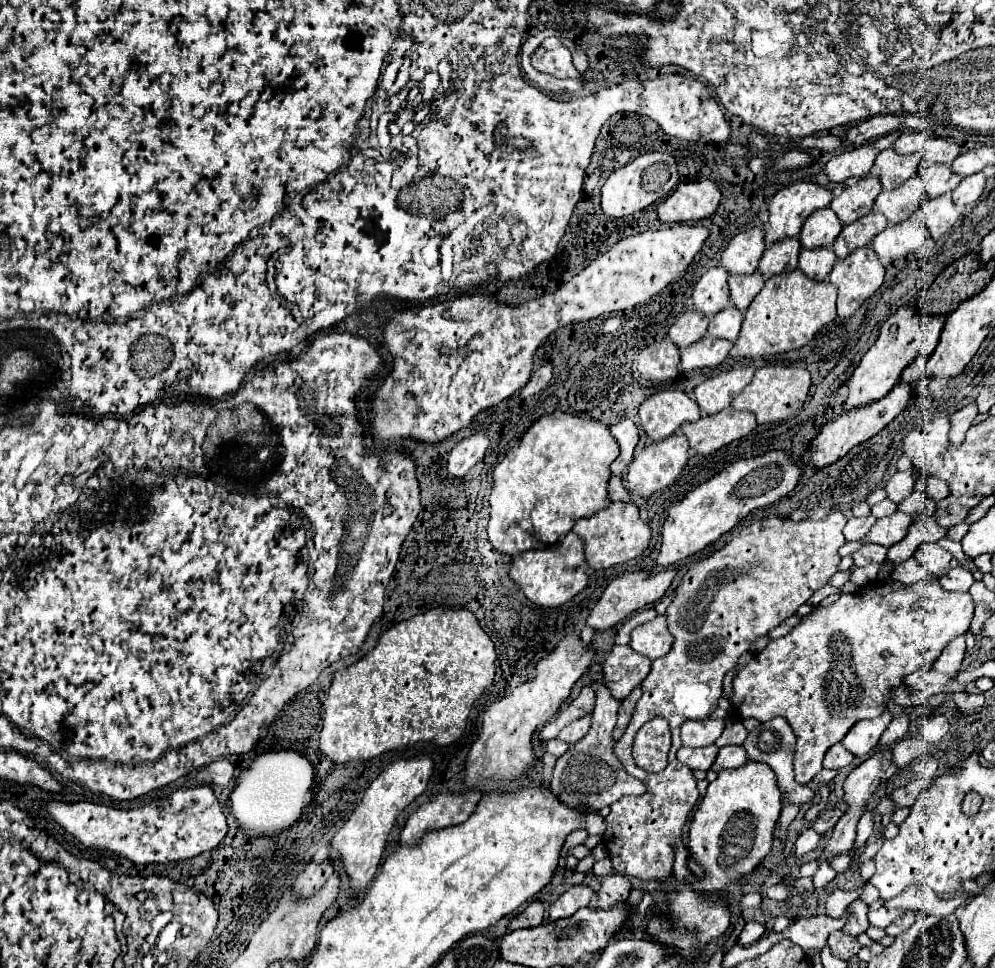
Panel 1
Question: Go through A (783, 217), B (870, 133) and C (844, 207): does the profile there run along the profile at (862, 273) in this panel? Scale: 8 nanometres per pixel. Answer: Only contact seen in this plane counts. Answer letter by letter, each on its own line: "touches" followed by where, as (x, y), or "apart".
A: apart
B: apart
C: apart

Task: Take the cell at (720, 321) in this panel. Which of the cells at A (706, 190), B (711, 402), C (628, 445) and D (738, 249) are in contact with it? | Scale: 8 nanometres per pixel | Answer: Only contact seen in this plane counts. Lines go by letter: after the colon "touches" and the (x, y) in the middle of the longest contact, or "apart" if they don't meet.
A: apart
B: apart
C: apart
D: apart

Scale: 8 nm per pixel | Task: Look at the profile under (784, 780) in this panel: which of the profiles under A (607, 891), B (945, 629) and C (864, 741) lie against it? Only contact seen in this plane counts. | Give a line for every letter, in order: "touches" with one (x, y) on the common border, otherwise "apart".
A: apart
B: touches (794, 746)
C: apart

